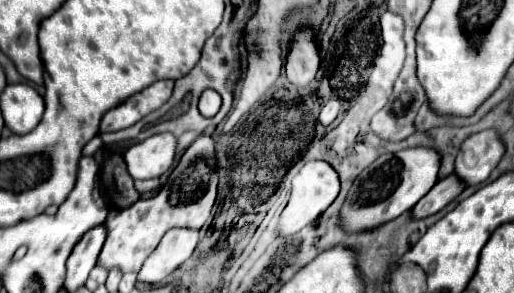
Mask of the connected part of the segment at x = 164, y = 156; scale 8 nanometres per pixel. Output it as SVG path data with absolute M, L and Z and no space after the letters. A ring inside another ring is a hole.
M169 132L155 134L143 142L133 144L123 156L129 174L135 180L137 178L141 180L159 178L173 166L175 146L177 146L177 140Z

